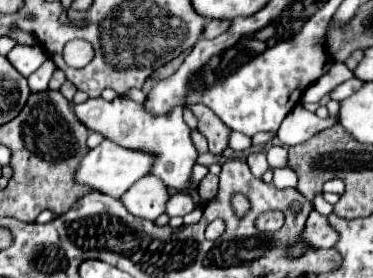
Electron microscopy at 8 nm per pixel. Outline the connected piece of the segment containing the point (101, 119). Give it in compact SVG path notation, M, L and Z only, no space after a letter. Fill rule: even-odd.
M98 97L98 99L88 99L80 105L74 105L74 113L90 131L98 131L106 139L112 139L114 143L118 143L122 147L154 151L158 159L152 167L152 175L160 177L166 185L174 187L180 193L186 191L198 205L198 201L200 201L198 187L192 183L192 167L196 163L198 151L192 143L190 127L182 119L182 107L176 107L174 111L170 111L164 117L154 117L140 103L134 103L130 99L118 97L108 103L102 97Z

